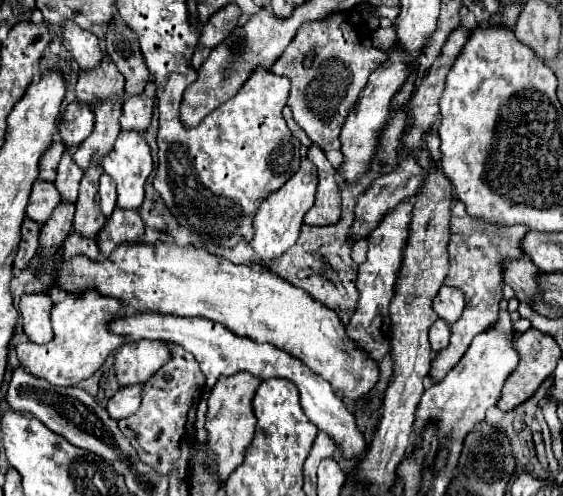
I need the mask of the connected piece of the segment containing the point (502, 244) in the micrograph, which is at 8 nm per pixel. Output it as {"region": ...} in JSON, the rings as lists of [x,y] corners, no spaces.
{"region":[[[458,201],[452,209],[450,219],[450,241],[448,241],[448,255],[450,255],[450,271],[444,279],[444,285],[458,287],[466,297],[466,307],[462,317],[452,325],[452,339],[450,345],[438,353],[436,361],[432,363],[430,375],[432,379],[440,381],[444,375],[458,363],[458,359],[470,347],[474,335],[484,331],[496,321],[496,311],[502,301],[502,287],[504,287],[504,263],[508,259],[524,257],[520,241],[528,233],[526,227],[496,227],[488,223],[480,223],[472,219],[464,205]]]}

